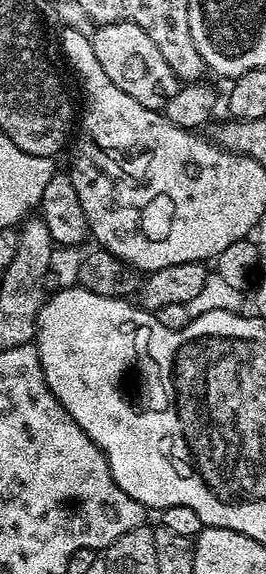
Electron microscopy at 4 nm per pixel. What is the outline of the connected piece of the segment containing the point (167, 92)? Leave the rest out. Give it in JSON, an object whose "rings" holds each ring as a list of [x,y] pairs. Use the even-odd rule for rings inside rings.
{"rings":[[[115,22],[105,26],[96,26],[95,33],[91,35],[94,56],[98,56],[98,64],[102,64],[102,69],[126,96],[134,96],[138,104],[142,104],[151,110],[163,111],[170,100],[181,88],[181,81],[177,78],[176,73],[162,60],[162,52],[158,52],[154,40],[138,28],[138,24],[129,22]]]}

